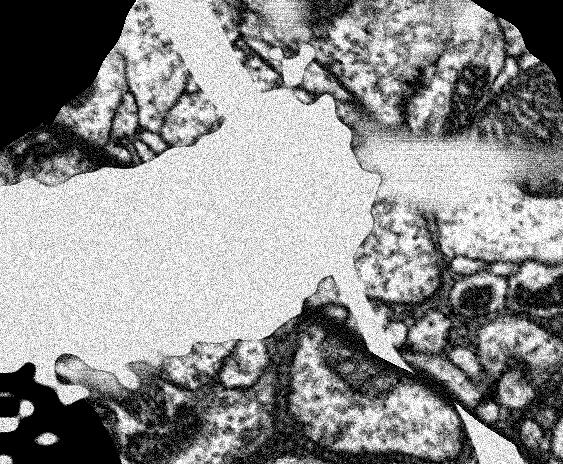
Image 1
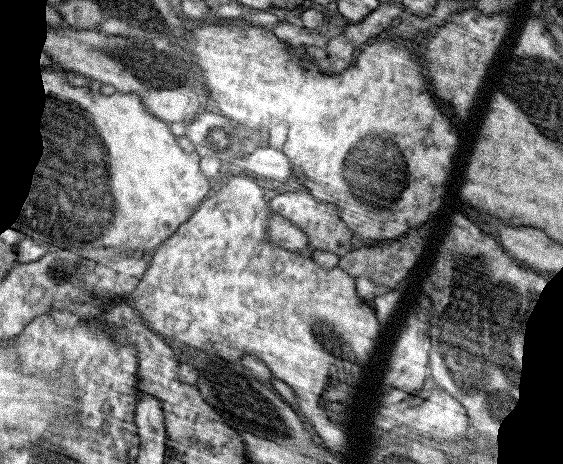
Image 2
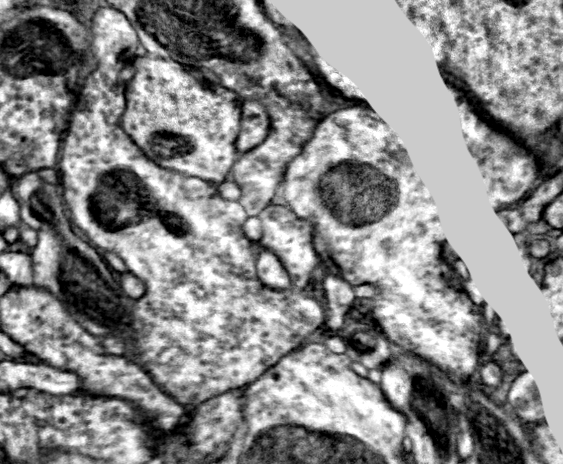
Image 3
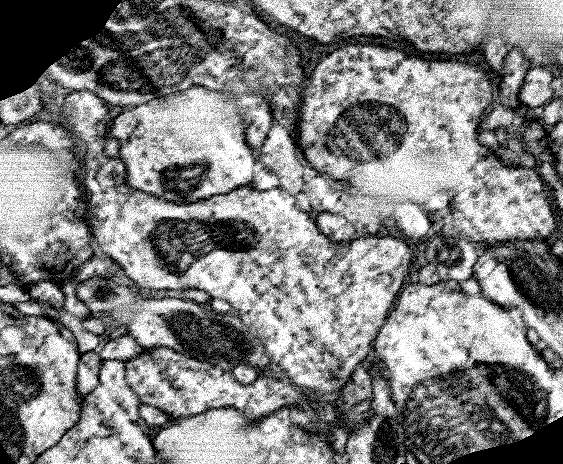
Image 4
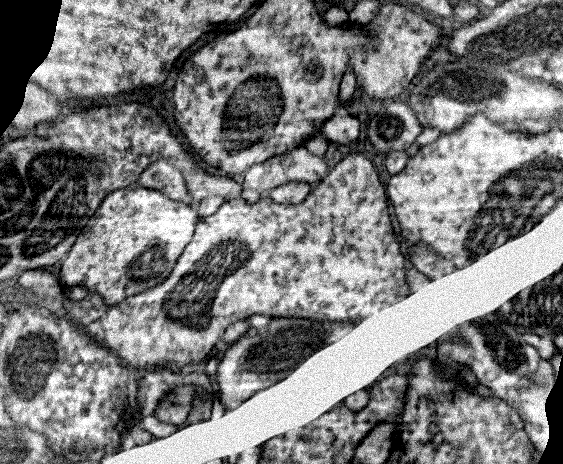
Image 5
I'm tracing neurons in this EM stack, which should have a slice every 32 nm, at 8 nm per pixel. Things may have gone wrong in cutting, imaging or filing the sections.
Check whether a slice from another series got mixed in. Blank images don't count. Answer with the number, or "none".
none

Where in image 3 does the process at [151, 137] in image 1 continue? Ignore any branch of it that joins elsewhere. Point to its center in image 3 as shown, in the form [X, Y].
[17, 266]

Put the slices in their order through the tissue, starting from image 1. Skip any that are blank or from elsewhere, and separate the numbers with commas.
1, 5, 4, 2, 3

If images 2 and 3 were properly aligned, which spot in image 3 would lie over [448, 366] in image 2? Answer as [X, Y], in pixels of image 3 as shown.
[158, 40]

